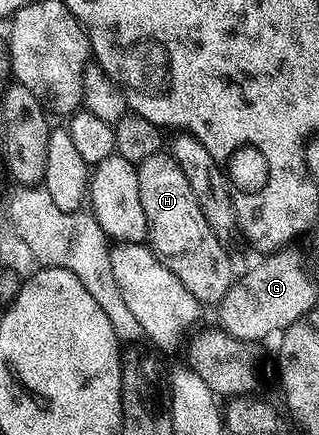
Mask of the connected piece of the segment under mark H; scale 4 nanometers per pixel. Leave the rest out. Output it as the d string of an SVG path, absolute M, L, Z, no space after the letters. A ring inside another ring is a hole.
M160 152L140 162L137 166L137 188L141 188L141 208L145 208L147 221L147 242L159 258L161 264L173 272L181 284L202 304L217 304L229 292L233 281L231 275L231 258L227 255L228 247L213 236L213 228L209 228L209 220L201 213L201 204L197 204L197 196L193 196L193 188L189 188L189 180L185 180L185 172L172 158L170 153Z

